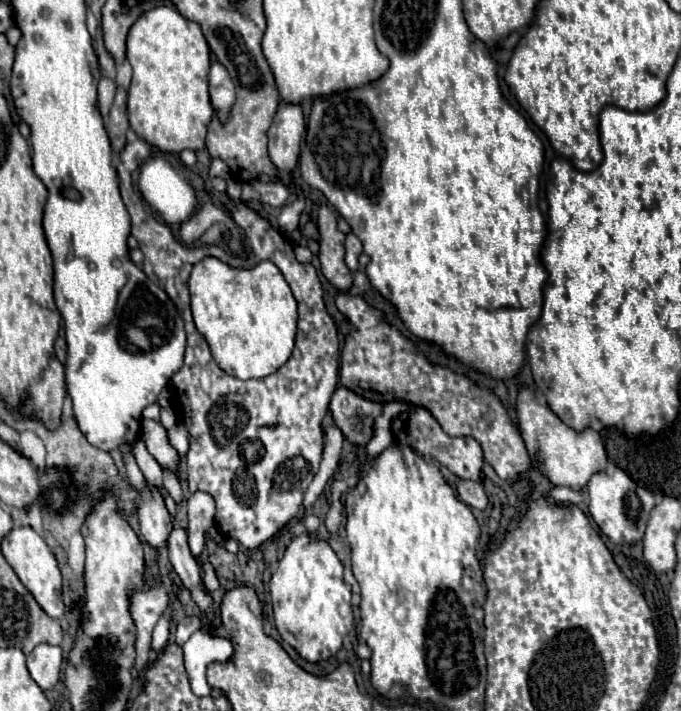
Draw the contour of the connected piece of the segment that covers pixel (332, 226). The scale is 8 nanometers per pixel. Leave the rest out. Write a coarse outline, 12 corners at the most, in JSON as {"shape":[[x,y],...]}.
{"shape":[[318,212],[320,270],[340,292],[352,286],[336,214]]}

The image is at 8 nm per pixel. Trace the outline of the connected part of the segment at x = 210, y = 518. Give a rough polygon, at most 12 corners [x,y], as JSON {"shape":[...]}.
{"shape":[[208,492],[188,496],[188,544],[198,556],[214,526]]}

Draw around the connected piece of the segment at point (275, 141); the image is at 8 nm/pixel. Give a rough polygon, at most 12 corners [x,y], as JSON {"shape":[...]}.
{"shape":[[280,102],[268,154],[292,172],[304,132],[302,108]]}

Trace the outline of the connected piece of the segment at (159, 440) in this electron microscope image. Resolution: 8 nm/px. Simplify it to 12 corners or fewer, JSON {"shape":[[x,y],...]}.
{"shape":[[142,420],[142,440],[162,466],[178,474],[180,456],[162,422]]}

